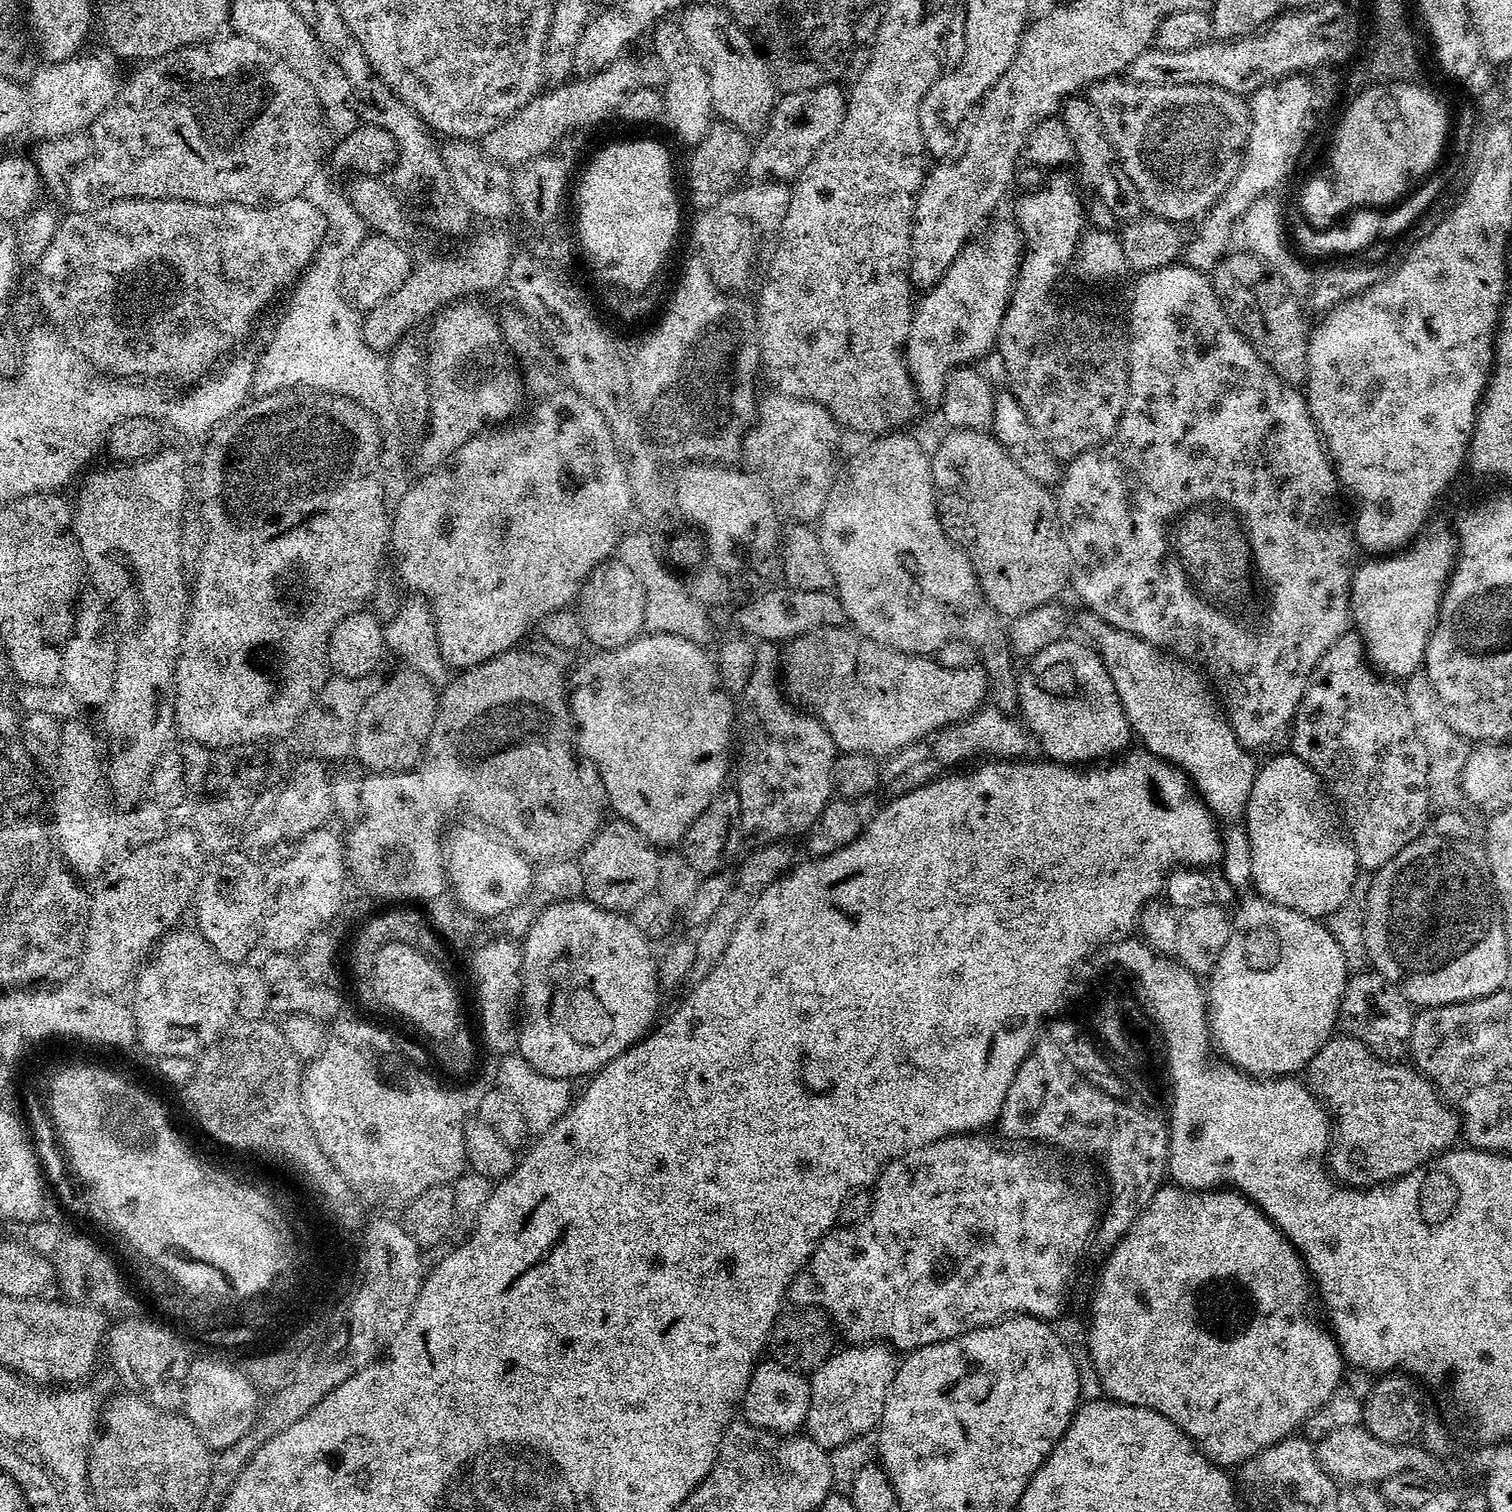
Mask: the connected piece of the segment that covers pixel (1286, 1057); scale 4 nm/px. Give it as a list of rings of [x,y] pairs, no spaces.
[[[1259,894],[1251,895],[1246,897],[1245,900],[1243,897],[1235,909],[1230,942],[1226,942],[1226,950],[1222,950],[1222,958],[1218,958],[1218,966],[1212,971],[1210,977],[1212,985],[1209,983],[1206,988],[1210,1035],[1215,1051],[1219,1055],[1221,1052],[1224,1055],[1221,1057],[1231,1064],[1232,1067],[1239,1068],[1240,1071],[1257,1078],[1292,1078],[1307,1069],[1308,1063],[1316,1057],[1318,1050],[1322,1050],[1322,1046],[1333,1039],[1334,1033],[1337,1031],[1342,994],[1346,990],[1350,975],[1350,969],[1348,969],[1350,960],[1349,957],[1344,955],[1342,946],[1338,946],[1338,942],[1333,938],[1332,933],[1328,931],[1321,921],[1314,920],[1310,916],[1298,914],[1289,908],[1271,904]]]

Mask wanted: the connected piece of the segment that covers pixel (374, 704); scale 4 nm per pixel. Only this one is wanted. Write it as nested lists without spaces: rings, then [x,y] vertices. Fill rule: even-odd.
[[[401,670],[389,684],[381,683],[377,687],[374,698],[366,702],[356,723],[356,750],[355,759],[364,765],[365,769],[376,774],[404,774],[415,769],[428,745],[430,734],[434,730],[436,710],[438,707],[438,692],[428,684],[426,678],[420,677],[416,672]]]

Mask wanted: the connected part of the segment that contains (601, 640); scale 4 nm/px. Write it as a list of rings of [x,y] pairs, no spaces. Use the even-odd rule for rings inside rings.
[[[605,562],[600,564],[588,575],[588,580],[580,590],[578,597],[578,611],[584,623],[584,635],[589,645],[593,644],[596,650],[615,650],[625,648],[641,639],[645,631],[644,619],[646,618],[646,594],[642,582],[634,578],[634,570],[630,570],[619,562]]]

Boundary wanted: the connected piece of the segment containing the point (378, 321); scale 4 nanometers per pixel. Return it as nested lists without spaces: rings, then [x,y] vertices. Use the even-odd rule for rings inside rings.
[[[496,226],[493,232],[484,232],[472,245],[469,246],[468,252],[464,252],[461,256],[456,256],[453,260],[448,257],[436,256],[433,260],[424,260],[413,267],[412,272],[406,278],[406,282],[402,282],[399,290],[394,290],[394,294],[390,294],[390,298],[385,298],[383,302],[378,302],[378,306],[374,306],[374,310],[363,313],[362,316],[362,338],[366,342],[366,346],[370,346],[370,350],[381,354],[391,354],[396,345],[409,335],[411,328],[416,328],[420,323],[431,321],[437,312],[448,308],[452,304],[459,304],[467,301],[469,298],[476,298],[482,292],[496,292],[501,287],[507,285],[508,275],[510,274],[510,266],[512,260],[518,255],[518,248],[512,245],[512,236],[508,232],[503,232],[503,227]]]

